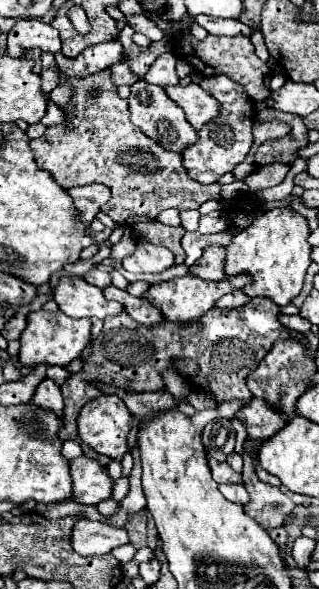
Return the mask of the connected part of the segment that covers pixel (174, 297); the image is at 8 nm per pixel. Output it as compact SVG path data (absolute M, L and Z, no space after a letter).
M188 273L184 277L176 277L176 279L152 285L150 291L146 293L146 299L154 307L158 307L164 313L164 317L170 319L170 321L192 321L192 319L202 317L208 309L212 309L222 295L232 293L236 289L242 289L250 281L252 281L252 277L248 277L246 273L244 275L236 275L236 277L226 277L222 281L204 281L200 277L190 277L190 273Z

